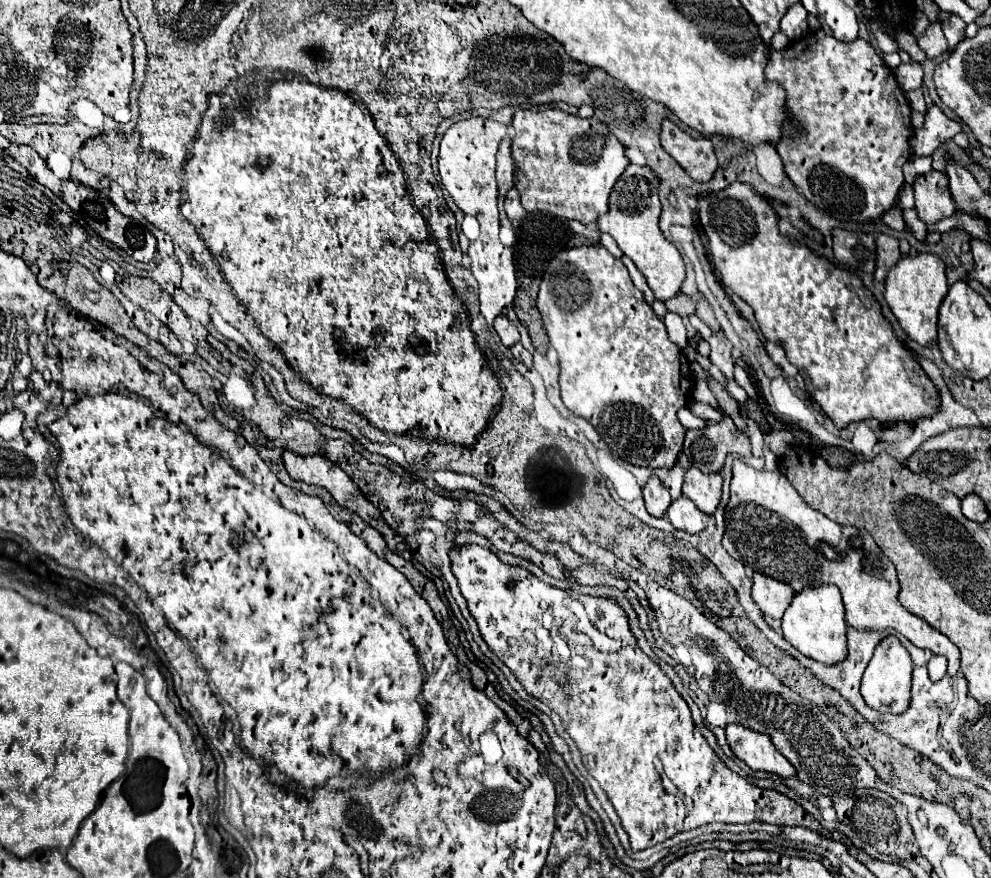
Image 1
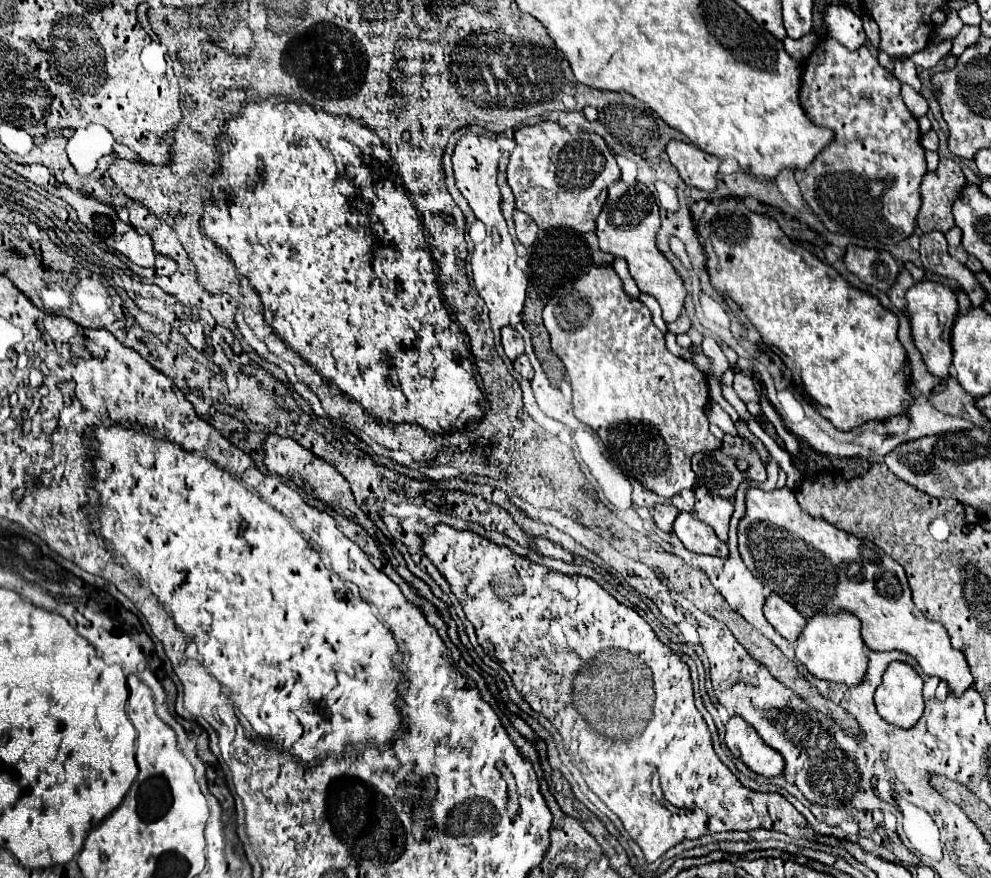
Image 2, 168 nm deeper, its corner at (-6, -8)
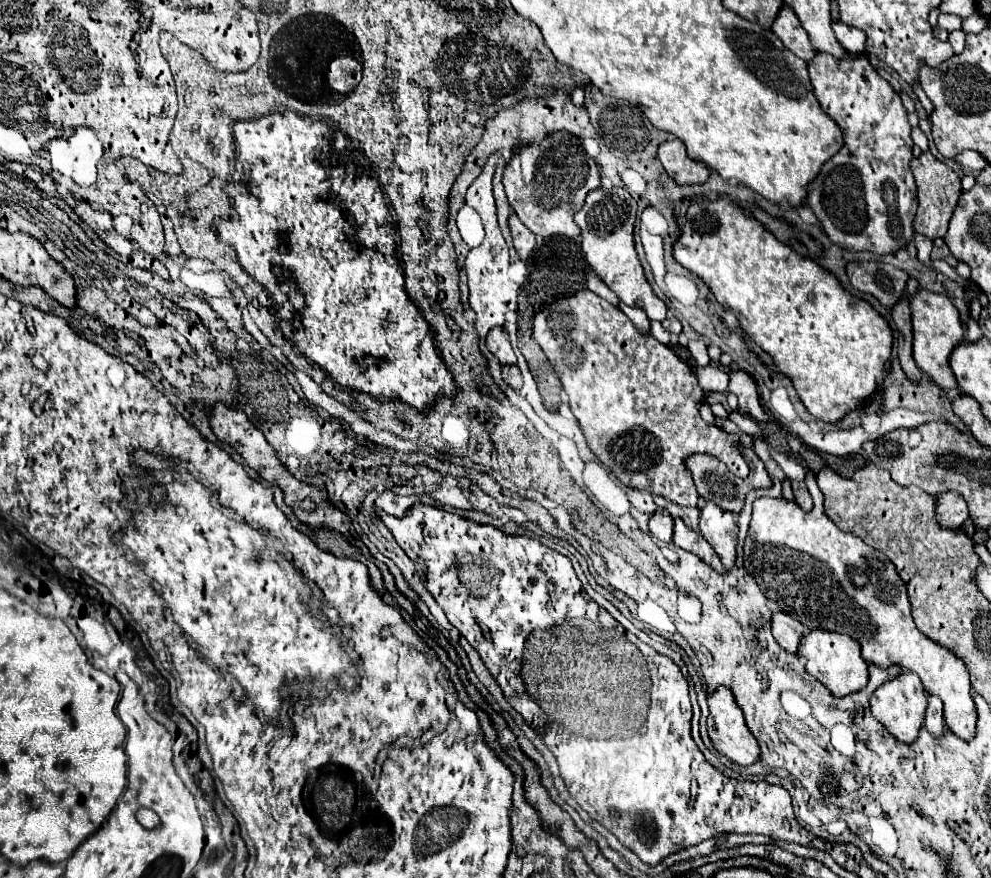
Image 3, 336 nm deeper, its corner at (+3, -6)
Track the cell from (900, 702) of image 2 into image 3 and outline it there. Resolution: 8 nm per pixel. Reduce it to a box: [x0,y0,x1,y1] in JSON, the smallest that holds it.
[871,673,927,743]

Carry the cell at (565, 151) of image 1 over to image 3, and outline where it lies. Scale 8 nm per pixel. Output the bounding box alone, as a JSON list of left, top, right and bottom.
[503,131,601,239]

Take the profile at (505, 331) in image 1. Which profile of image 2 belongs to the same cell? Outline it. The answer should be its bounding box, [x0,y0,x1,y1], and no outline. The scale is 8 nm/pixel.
[502,327,524,361]

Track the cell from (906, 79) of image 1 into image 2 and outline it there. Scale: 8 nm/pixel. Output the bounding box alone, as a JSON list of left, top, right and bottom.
[902,85,928,117]

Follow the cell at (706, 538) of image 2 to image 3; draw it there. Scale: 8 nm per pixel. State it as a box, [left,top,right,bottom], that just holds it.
[673,519,727,573]

